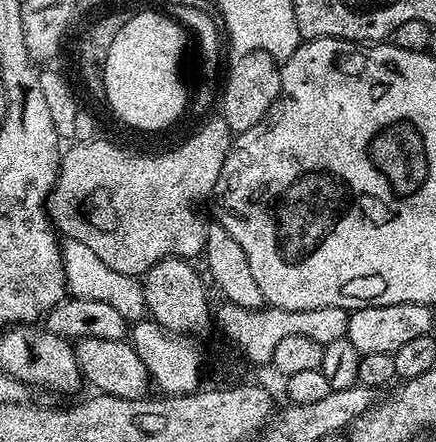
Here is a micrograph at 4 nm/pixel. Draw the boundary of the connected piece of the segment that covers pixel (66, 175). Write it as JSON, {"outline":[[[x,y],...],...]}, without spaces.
{"outline":[[[221,115],[208,116],[203,126],[188,141],[180,143],[168,153],[155,153],[152,157],[138,157],[108,139],[80,141],[62,154],[59,178],[47,198],[47,215],[52,225],[64,238],[85,243],[105,263],[121,275],[138,278],[149,267],[167,257],[195,259],[207,248],[209,217],[203,214],[203,200],[215,191],[217,175],[225,167],[225,159],[231,150],[233,134]]]}

